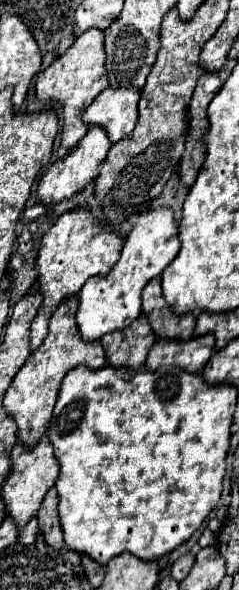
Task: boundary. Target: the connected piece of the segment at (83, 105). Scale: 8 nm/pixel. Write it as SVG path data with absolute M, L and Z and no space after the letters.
M89 29L81 33L71 49L67 49L63 55L59 55L45 71L37 77L37 99L53 99L63 109L63 135L61 145L65 149L71 149L85 137L89 125L81 119L81 113L93 103L93 99L109 87L109 77L105 71L105 33L101 29Z

